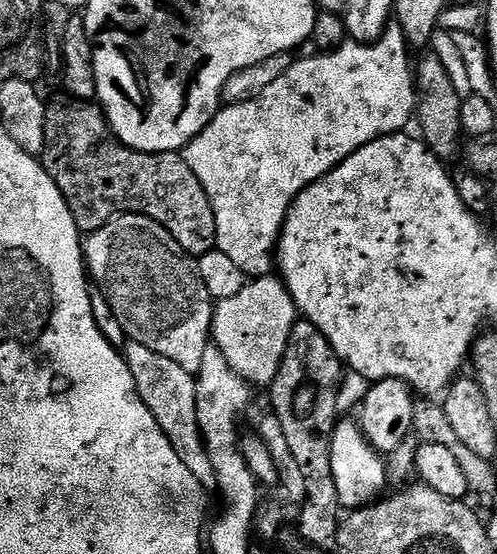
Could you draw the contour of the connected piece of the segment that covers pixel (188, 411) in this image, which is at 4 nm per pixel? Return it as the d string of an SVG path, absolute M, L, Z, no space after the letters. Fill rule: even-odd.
M127 341L122 352L134 376L139 397L146 403L146 408L154 414L158 426L162 426L166 438L170 438L170 446L174 446L178 458L182 458L182 463L190 469L190 474L194 474L194 478L198 478L203 488L218 489L218 478L214 474L214 466L210 462L210 454L206 450L198 424L195 375L183 370L178 362L163 358L162 354L154 353L141 343Z

